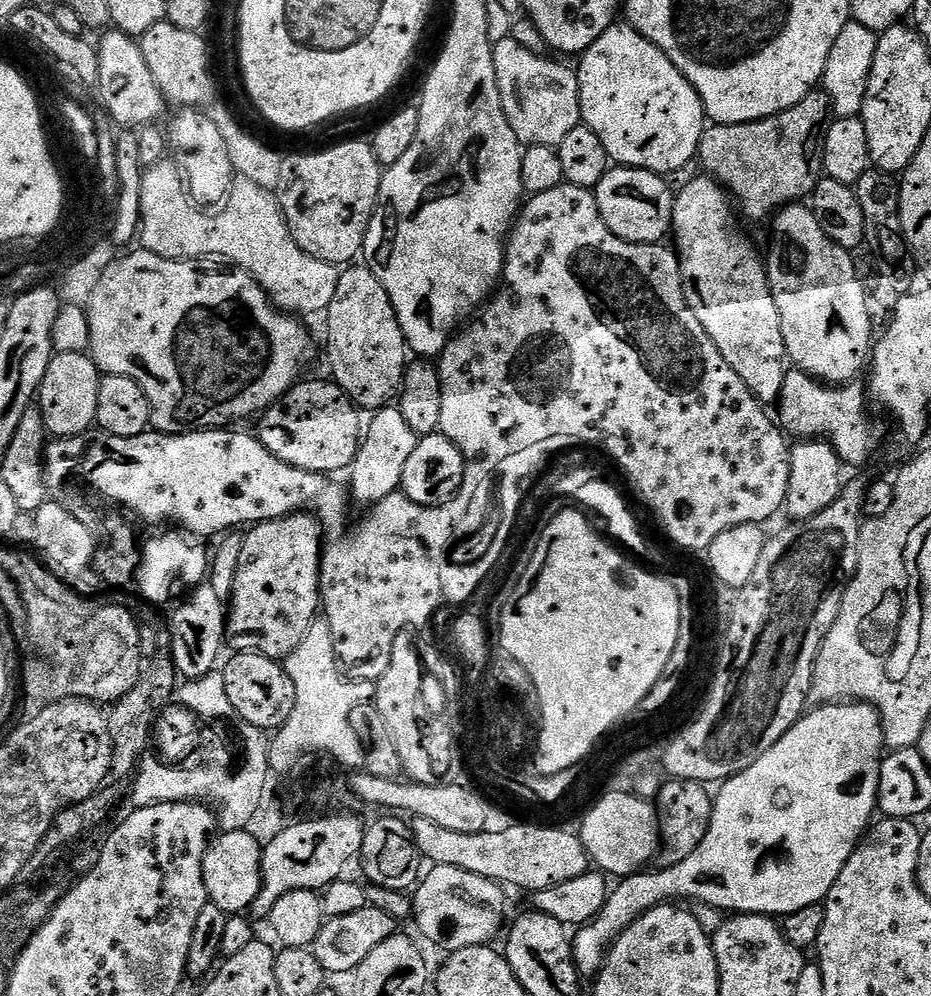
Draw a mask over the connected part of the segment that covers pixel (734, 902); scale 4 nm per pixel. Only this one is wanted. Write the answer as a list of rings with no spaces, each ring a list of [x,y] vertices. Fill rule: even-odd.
[[[833,702],[820,704],[816,706],[813,712],[812,709],[805,711],[804,715],[796,721],[796,725],[782,738],[778,738],[778,742],[774,742],[774,746],[770,746],[770,750],[766,750],[766,754],[762,754],[762,758],[758,758],[758,762],[754,762],[754,766],[746,766],[746,770],[742,770],[737,776],[731,776],[729,780],[725,780],[719,785],[720,793],[715,793],[712,802],[712,817],[710,818],[710,826],[706,830],[706,838],[702,838],[698,850],[694,850],[694,854],[690,854],[690,858],[686,858],[677,864],[657,867],[657,872],[641,870],[635,872],[633,876],[623,877],[617,883],[620,885],[617,888],[615,885],[609,891],[602,910],[598,910],[595,918],[589,920],[586,924],[579,925],[575,929],[576,936],[574,932],[571,941],[572,961],[576,963],[577,972],[584,978],[595,977],[603,966],[604,960],[608,957],[608,950],[614,941],[638,917],[643,916],[645,912],[649,912],[651,908],[657,908],[659,904],[697,900],[694,901],[697,905],[708,905],[711,908],[719,909],[724,914],[751,914],[753,916],[771,916],[773,918],[783,918],[789,916],[794,910],[802,910],[811,904],[820,904],[834,886],[834,882],[838,882],[838,874],[842,874],[842,866],[846,866],[850,854],[854,854],[854,850],[858,847],[860,841],[864,839],[865,832],[868,831],[874,817],[877,815],[876,795],[880,785],[880,762],[885,752],[886,745],[884,743],[884,731],[880,725],[880,714],[872,705],[863,702]]]

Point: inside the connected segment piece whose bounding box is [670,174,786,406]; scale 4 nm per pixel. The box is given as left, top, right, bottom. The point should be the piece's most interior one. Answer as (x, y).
(725, 281)

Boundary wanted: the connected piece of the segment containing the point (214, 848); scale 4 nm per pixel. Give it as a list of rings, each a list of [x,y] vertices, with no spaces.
[[[221,831],[208,846],[208,853],[202,866],[206,882],[208,899],[218,910],[229,914],[244,914],[251,909],[254,898],[258,898],[262,887],[262,851],[261,841],[251,836],[252,832]]]

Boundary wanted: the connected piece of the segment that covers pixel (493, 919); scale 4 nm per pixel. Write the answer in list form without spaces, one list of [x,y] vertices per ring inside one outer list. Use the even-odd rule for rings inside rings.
[[[437,864],[427,869],[422,879],[415,885],[412,896],[412,910],[416,928],[432,944],[444,948],[448,952],[457,952],[466,946],[479,944],[491,945],[492,939],[500,932],[500,922],[504,918],[505,889],[490,878],[482,878],[478,874],[470,874],[466,870],[458,870],[458,866],[442,866]]]

